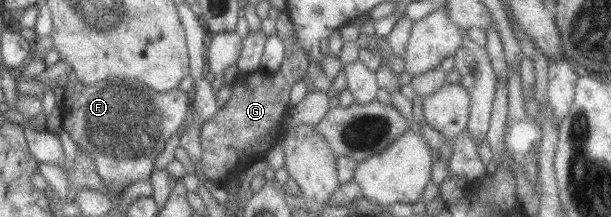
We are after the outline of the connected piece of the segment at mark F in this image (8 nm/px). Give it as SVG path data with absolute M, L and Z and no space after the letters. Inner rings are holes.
M68 74L62 93L60 106L60 127L69 135L76 149L91 155L95 173L103 186L113 194L120 194L125 186L136 181L149 180L154 171L153 161L163 150L167 139L177 133L179 127L188 120L189 98L178 87L169 91L156 92L145 84L133 79L97 81L89 85L79 83L75 75Z

